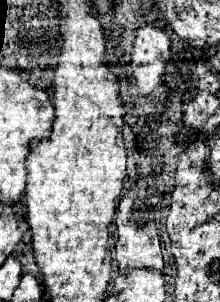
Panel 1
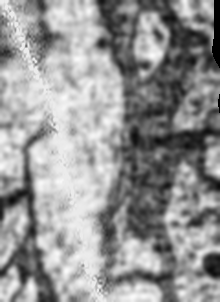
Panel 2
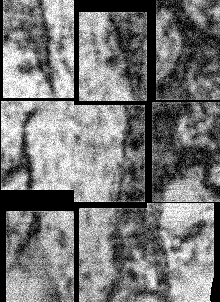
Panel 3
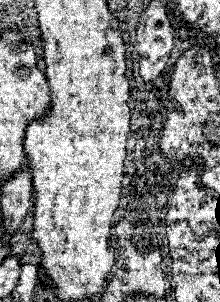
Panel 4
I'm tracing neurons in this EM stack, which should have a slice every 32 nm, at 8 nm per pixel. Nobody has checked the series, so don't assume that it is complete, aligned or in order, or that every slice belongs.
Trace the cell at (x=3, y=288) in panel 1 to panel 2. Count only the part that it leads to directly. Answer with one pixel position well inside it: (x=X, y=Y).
(x=10, y=284)

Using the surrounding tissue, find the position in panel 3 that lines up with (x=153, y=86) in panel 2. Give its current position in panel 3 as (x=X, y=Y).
(x=164, y=92)

